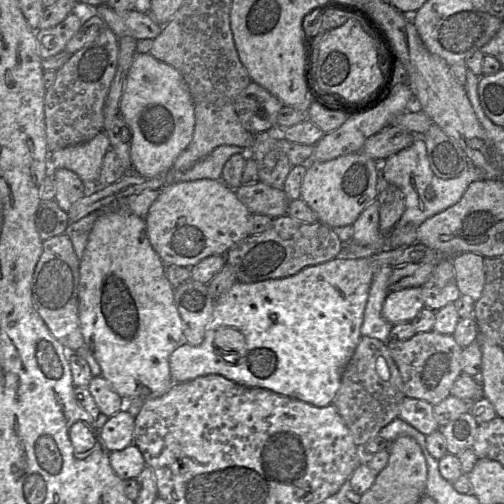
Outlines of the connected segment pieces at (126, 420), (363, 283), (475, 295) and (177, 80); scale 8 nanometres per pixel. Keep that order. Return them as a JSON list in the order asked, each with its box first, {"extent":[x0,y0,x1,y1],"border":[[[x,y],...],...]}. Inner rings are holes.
[{"extent":[100,410,134,452],"border":[[[122,410],[108,418],[100,431],[100,437],[110,452],[123,450],[133,443],[134,419]]]},{"extent":[169,243,445,407],"border":[[[415,243],[408,247],[400,247],[400,248],[383,248],[382,250],[378,250],[373,254],[360,258],[344,258],[344,257],[336,257],[327,262],[308,266],[298,273],[277,279],[267,279],[255,283],[242,283],[235,282],[235,284],[229,289],[227,293],[221,296],[219,299],[215,300],[214,311],[210,320],[209,325],[207,326],[205,337],[203,342],[199,346],[192,346],[188,343],[180,346],[175,349],[169,358],[170,372],[172,379],[174,382],[187,382],[191,381],[195,378],[205,376],[205,375],[222,375],[223,377],[246,387],[251,388],[262,388],[266,389],[284,396],[292,397],[307,403],[310,403],[317,407],[326,407],[331,405],[333,399],[340,387],[342,374],[345,370],[346,365],[351,359],[354,351],[359,344],[361,339],[361,326],[364,320],[364,312],[366,308],[366,304],[369,297],[369,291],[371,287],[371,283],[374,277],[375,272],[382,266],[391,266],[396,268],[398,266],[402,266],[408,263],[438,263],[442,257],[445,257],[440,252],[431,249],[424,244]],[[221,326],[229,326],[234,327],[239,330],[245,338],[245,345],[239,352],[231,352],[228,350],[220,350],[215,346],[215,335],[216,331]]]},{"extent":[450,252,485,301],"border":[[[464,252],[450,258],[461,295],[478,301],[485,285],[484,257],[477,253]]]},{"extent":[120,53,195,178],"border":[[[151,53],[136,54],[129,69],[126,85],[124,87],[124,92],[120,100],[120,113],[124,122],[127,124],[130,130],[130,157],[133,171],[140,176],[152,178],[159,175],[163,175],[164,173],[168,172],[170,169],[173,168],[174,162],[176,158],[179,156],[179,154],[186,147],[188,147],[188,145],[192,141],[195,128],[195,109],[188,85],[184,80],[183,76],[181,75],[181,73],[177,69],[163,61],[156,59],[153,55],[151,55]]]}]

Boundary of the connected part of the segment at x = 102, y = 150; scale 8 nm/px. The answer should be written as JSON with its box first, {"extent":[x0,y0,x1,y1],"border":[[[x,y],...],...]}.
{"extent":[49,130,109,187],"border":[[[102,130],[88,142],[50,152],[49,163],[51,169],[65,168],[75,172],[86,187],[98,179],[103,158],[109,149],[109,137]]]}

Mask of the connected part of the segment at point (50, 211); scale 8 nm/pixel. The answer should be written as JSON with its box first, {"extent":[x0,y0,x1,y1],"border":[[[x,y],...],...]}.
{"extent":[35,200,70,241],"border":[[[41,200],[35,215],[35,224],[44,241],[65,233],[70,222],[68,214],[54,200]]]}

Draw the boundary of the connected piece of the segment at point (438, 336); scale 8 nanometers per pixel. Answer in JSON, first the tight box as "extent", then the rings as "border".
{"extent":[387,330,463,406],"border":[[[431,330],[430,332],[416,333],[412,338],[404,341],[390,340],[387,346],[400,371],[406,397],[425,400],[434,406],[450,395],[454,382],[462,374],[460,358],[463,348],[457,344],[453,335],[445,335]]]}

